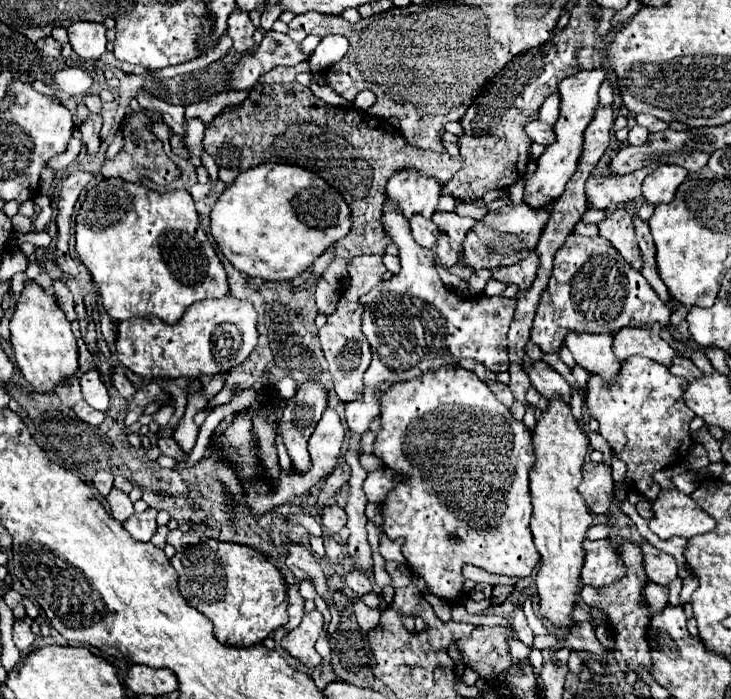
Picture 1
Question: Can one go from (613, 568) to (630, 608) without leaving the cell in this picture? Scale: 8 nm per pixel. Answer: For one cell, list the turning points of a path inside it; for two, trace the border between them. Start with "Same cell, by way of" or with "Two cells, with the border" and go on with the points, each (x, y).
Two cells, with the border (581, 585), (588, 585), (589, 588), (599, 589), (610, 586), (615, 580), (624, 576), (624, 564), (620, 559), (619, 553), (616, 551), (615, 544)

